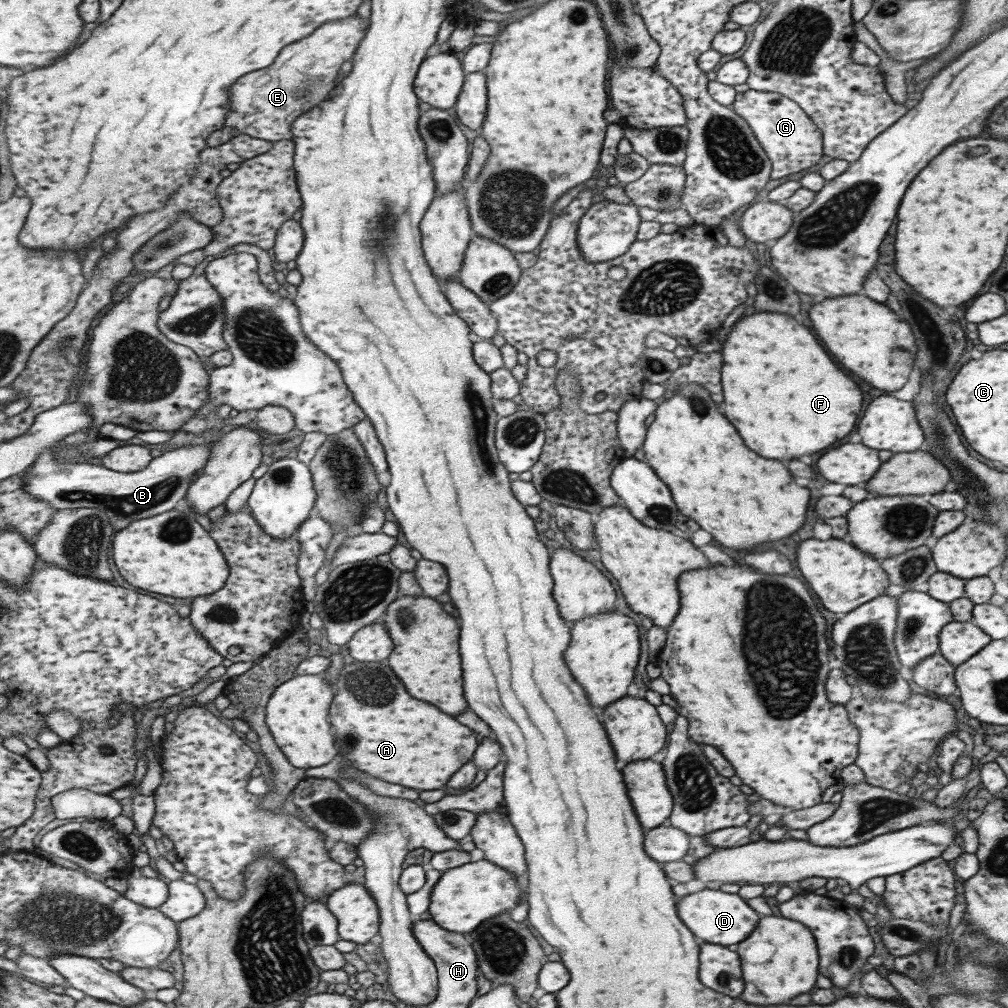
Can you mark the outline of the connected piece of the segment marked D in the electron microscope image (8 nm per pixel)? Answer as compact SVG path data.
M705 888L681 897L676 902L676 913L693 936L701 938L704 943L721 944L721 946L729 946L745 940L759 920L755 911L737 893L725 893L719 889Z

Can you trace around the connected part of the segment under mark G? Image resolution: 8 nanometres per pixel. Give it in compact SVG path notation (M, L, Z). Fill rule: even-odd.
M747 90L736 93L730 109L740 116L751 129L756 141L770 160L769 178L783 178L815 166L822 156L822 136L814 122L792 100L776 92Z

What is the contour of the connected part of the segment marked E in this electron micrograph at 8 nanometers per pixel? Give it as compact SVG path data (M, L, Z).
M356 14L328 22L311 36L287 46L267 69L241 77L229 90L232 107L224 126L261 140L293 140L293 124L302 114L320 105L336 88L341 64L345 64L345 60L353 62L361 41L368 36L369 25L369 18Z

